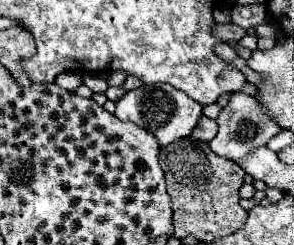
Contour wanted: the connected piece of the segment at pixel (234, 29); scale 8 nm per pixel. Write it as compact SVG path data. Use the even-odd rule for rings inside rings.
M217 23L217 25L213 27L213 31L215 31L223 41L239 41L241 37L247 35L247 31L245 31L243 27L239 27L239 25L235 25L235 23L227 23L227 25Z

